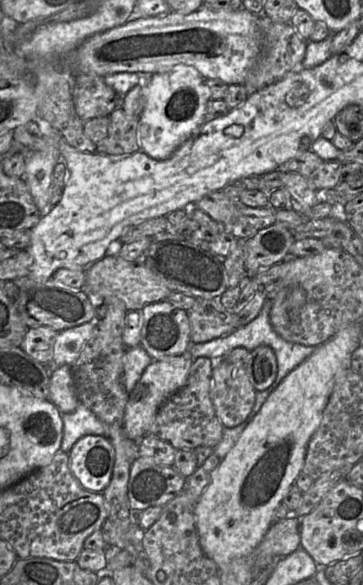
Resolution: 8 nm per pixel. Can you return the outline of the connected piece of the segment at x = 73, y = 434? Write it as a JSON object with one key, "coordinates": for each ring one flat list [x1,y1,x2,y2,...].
{"coordinates":[[79,403,71,413,62,414,63,436,60,450,69,453,73,445,85,435,106,435,104,424,84,404]]}

